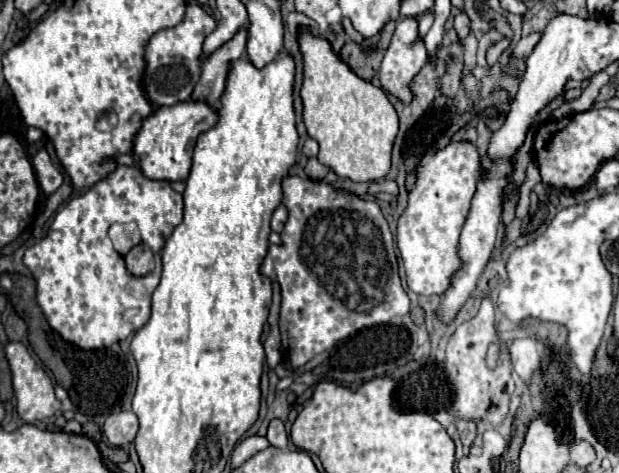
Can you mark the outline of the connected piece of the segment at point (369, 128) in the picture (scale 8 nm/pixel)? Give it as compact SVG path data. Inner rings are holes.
M302 29L300 49L304 55L304 125L308 135L318 141L318 161L332 169L338 177L366 183L388 175L392 145L398 133L398 115L380 87L360 79L350 67L330 49L330 43L312 37Z

